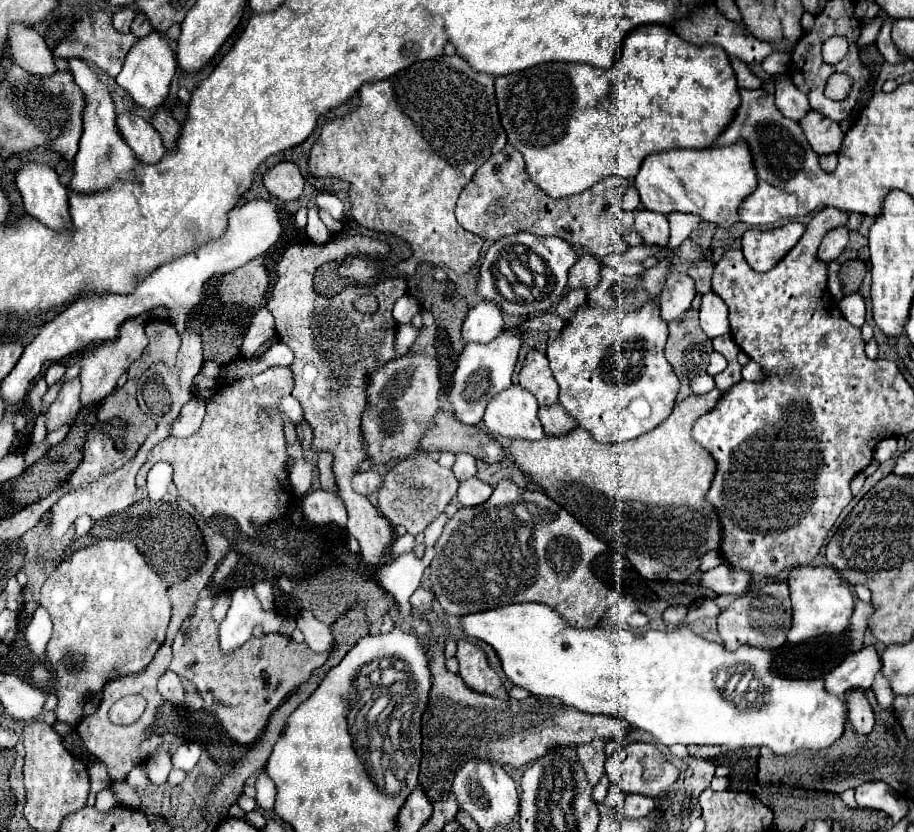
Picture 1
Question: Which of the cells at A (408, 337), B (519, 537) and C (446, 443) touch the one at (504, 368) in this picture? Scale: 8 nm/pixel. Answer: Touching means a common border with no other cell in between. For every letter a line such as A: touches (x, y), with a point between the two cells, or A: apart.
A: apart
B: apart
C: touches (459, 419)

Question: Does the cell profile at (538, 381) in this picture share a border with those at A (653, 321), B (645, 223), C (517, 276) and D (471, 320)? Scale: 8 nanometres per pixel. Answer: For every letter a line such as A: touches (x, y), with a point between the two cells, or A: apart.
A: touches (553, 376)
B: apart
C: apart
D: apart

